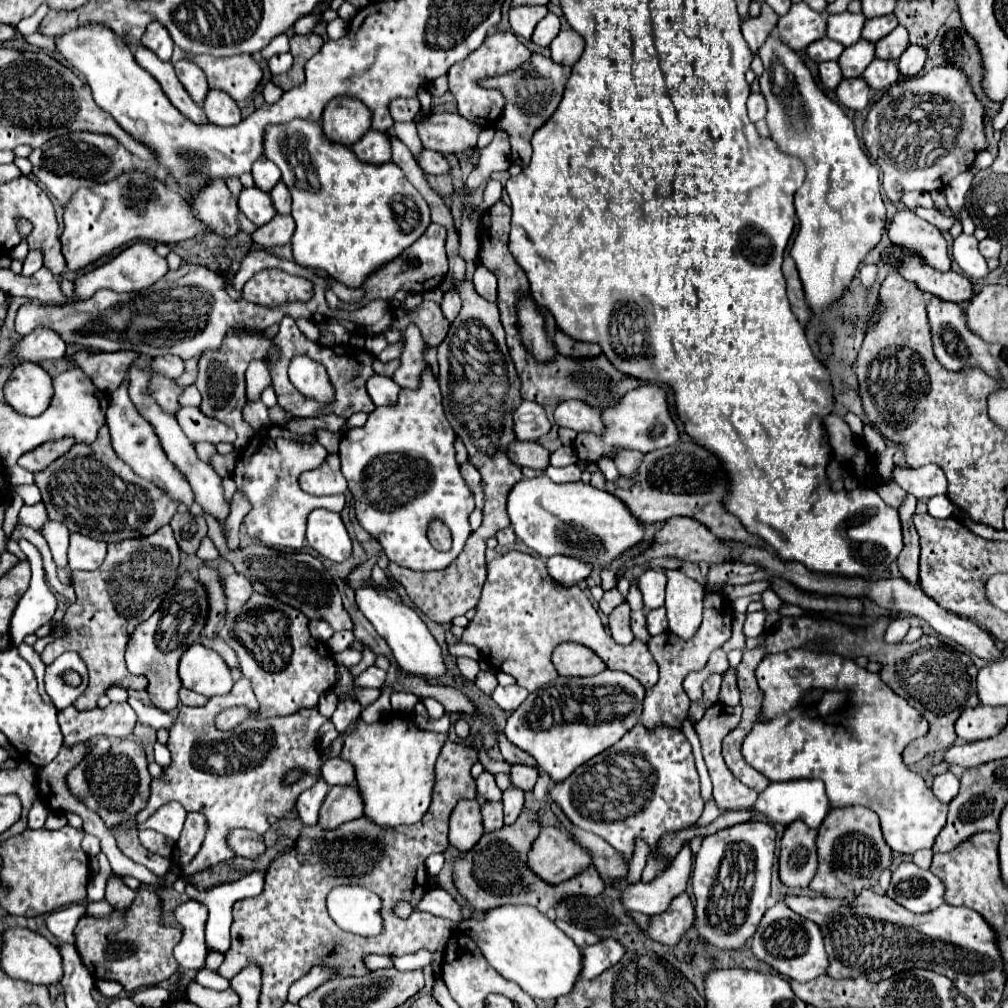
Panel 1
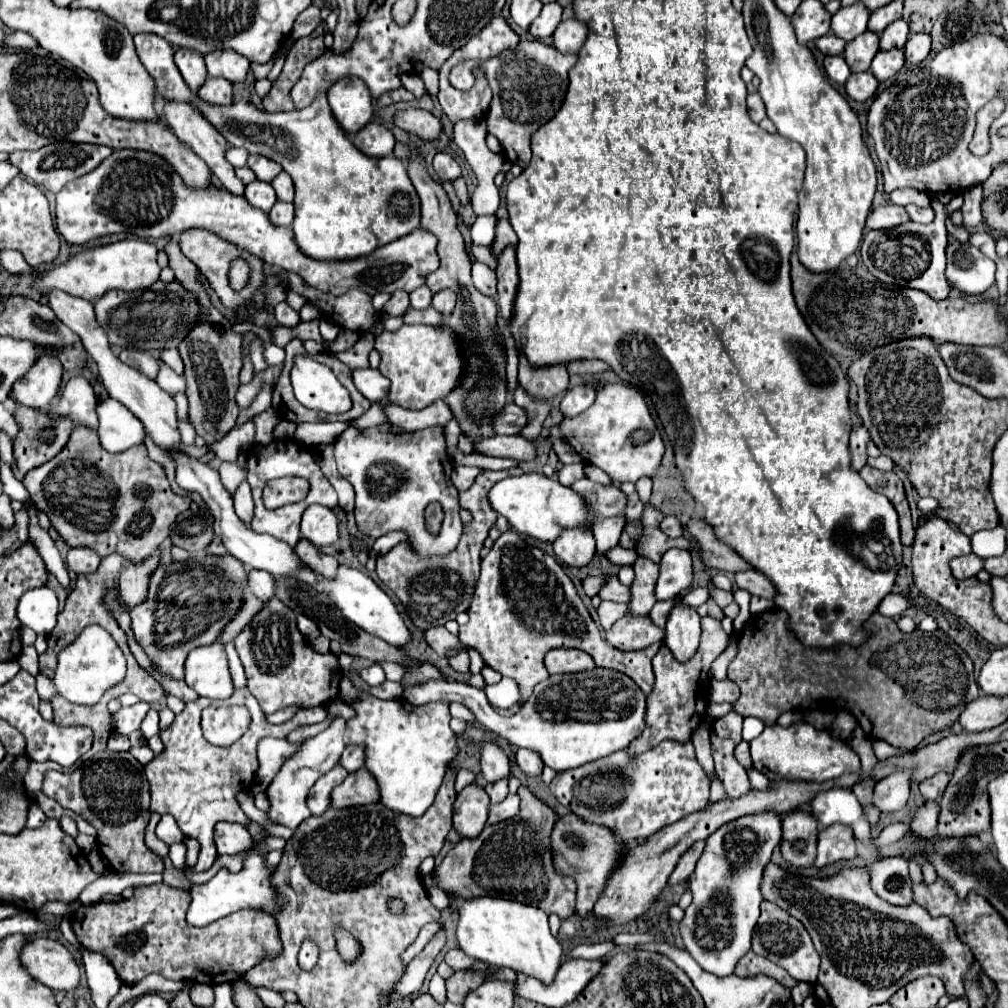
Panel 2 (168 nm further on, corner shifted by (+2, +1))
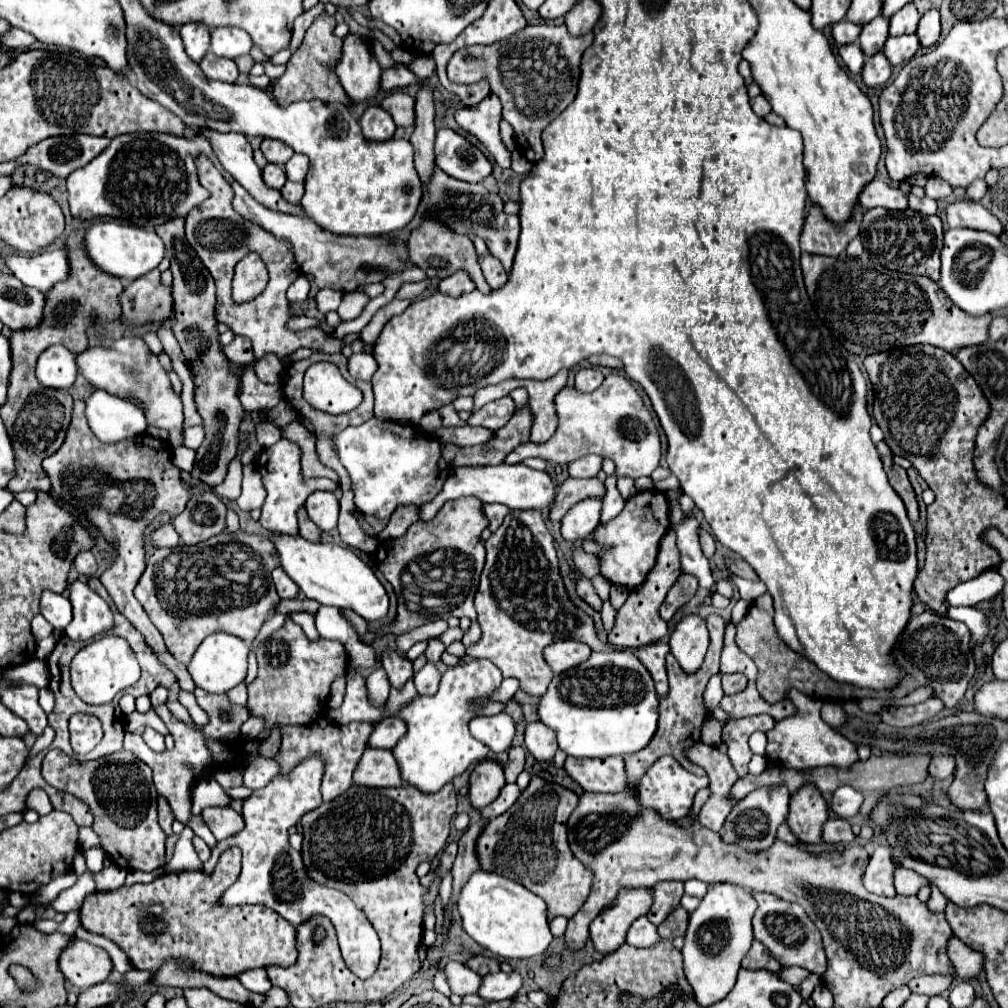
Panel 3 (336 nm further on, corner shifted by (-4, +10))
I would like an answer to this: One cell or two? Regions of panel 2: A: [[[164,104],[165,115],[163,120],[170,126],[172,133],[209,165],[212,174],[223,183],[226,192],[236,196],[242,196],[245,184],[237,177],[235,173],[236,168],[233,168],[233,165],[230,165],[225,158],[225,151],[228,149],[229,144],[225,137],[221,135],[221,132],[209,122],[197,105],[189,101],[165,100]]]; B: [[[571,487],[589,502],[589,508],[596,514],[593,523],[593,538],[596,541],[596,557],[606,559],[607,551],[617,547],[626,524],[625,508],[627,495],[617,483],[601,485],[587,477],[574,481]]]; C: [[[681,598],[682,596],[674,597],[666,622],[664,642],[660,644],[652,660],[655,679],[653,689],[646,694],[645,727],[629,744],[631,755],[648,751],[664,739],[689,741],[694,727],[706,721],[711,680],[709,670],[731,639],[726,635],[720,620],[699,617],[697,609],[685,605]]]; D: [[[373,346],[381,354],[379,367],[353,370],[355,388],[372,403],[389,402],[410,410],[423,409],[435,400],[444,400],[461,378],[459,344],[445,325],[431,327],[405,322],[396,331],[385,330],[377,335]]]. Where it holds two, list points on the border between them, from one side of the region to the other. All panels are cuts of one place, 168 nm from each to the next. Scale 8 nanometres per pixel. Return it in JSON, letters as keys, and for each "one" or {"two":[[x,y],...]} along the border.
{"A":"one","B":{"two":[[597,517],[621,516],[624,518]]},"C":{"two":[[702,618],[699,621],[698,645],[696,650],[686,660],[678,659],[662,643]]},"D":{"two":[[378,367],[390,381],[385,401]]}}

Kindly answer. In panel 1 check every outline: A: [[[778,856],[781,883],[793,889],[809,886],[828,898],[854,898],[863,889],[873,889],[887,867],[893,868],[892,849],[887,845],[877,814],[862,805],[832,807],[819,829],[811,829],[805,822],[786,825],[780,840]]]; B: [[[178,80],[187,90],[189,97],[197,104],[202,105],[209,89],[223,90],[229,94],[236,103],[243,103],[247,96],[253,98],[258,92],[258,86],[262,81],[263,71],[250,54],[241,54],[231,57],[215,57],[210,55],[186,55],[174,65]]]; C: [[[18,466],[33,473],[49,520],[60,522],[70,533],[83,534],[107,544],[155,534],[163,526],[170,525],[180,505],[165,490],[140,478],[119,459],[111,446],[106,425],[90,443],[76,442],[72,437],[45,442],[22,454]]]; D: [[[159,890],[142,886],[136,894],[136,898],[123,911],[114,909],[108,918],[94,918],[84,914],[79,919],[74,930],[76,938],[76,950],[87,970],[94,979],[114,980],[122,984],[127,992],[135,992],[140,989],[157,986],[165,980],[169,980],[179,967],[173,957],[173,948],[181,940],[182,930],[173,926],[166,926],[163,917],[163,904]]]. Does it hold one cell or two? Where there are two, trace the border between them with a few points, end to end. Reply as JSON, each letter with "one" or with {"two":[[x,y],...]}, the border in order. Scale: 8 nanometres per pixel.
{"A":{"two":[[818,829],[815,841],[817,866],[808,885]]},"B":{"two":[[185,57],[188,57],[202,71],[210,88]]},"C":{"two":[[76,442],[43,469],[33,473]]},"D":"one"}

